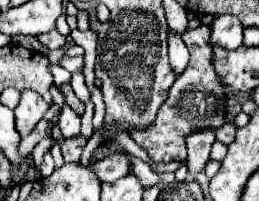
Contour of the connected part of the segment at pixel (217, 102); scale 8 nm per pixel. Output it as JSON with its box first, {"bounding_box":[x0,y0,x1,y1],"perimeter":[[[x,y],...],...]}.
{"bounding_box":[133,25,225,163],"perimeter":[[[199,25],[197,29],[189,29],[183,35],[183,43],[191,53],[191,61],[187,69],[179,75],[173,83],[171,93],[173,97],[163,103],[157,113],[155,123],[149,129],[133,131],[133,141],[141,145],[155,163],[169,163],[169,161],[185,161],[185,137],[199,129],[217,129],[225,123],[225,87],[219,83],[215,69],[211,65],[213,51],[209,45],[211,27]]]}

